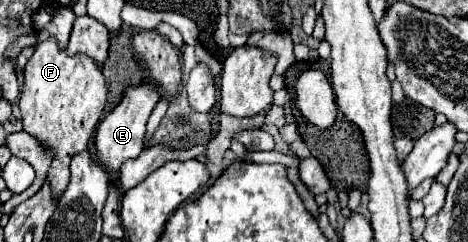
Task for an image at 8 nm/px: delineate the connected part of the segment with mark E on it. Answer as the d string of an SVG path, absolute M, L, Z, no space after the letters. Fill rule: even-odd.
M141 84L135 88L127 88L123 94L123 100L119 106L99 124L97 134L95 134L95 158L111 176L119 176L119 168L123 166L125 160L137 158L143 150L143 136L145 136L145 126L147 120L159 102L159 92L151 84Z

